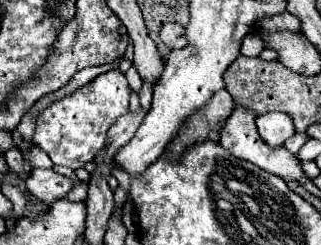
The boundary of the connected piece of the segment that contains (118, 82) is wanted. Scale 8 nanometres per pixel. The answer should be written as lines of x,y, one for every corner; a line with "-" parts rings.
112,69
104,75
98,75
92,83
52,103
38,115
34,143
42,147
56,165
78,169
86,161
92,161
94,155
98,155
98,151
104,147
106,131
110,123
114,123
114,119
126,111
128,97
130,89
124,73

